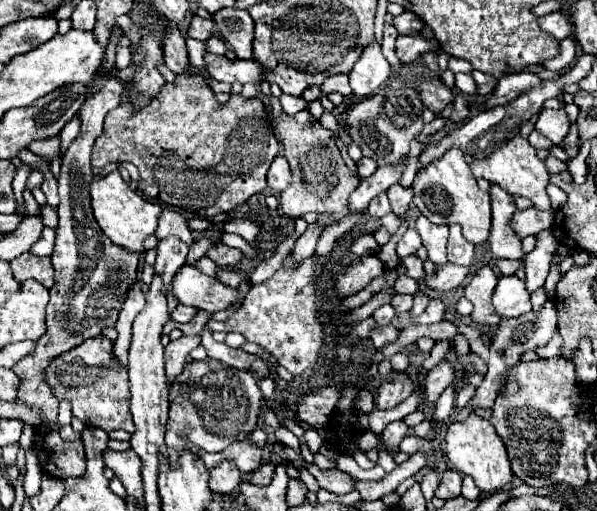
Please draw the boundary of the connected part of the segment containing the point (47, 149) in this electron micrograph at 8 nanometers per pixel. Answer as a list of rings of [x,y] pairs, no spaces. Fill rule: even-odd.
[[[53,136],[46,140],[34,141],[27,148],[41,157],[46,157],[46,160],[51,162],[61,154],[60,144],[59,136]]]

